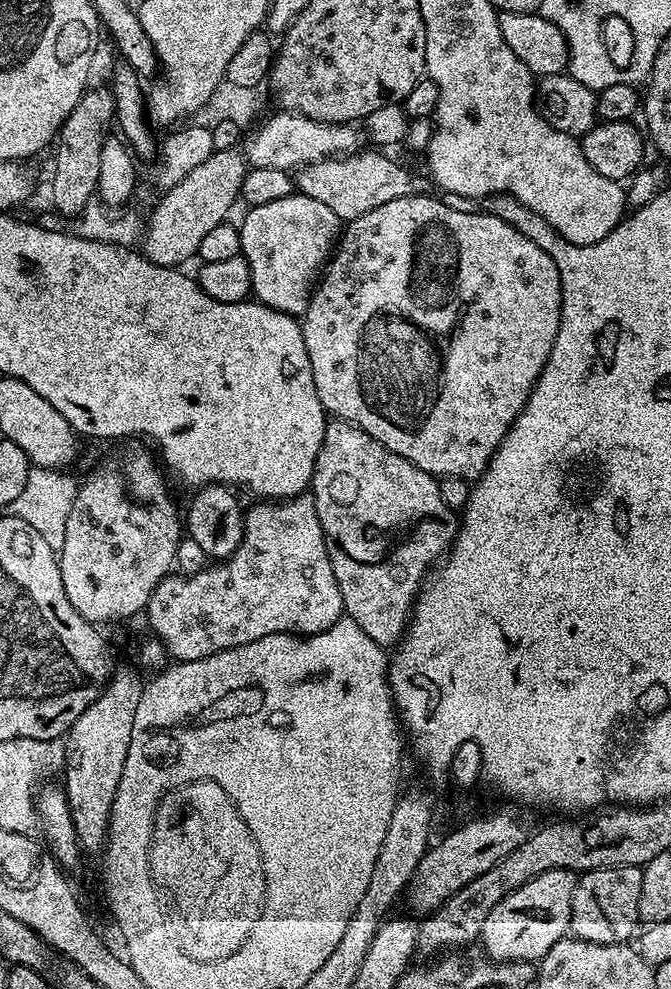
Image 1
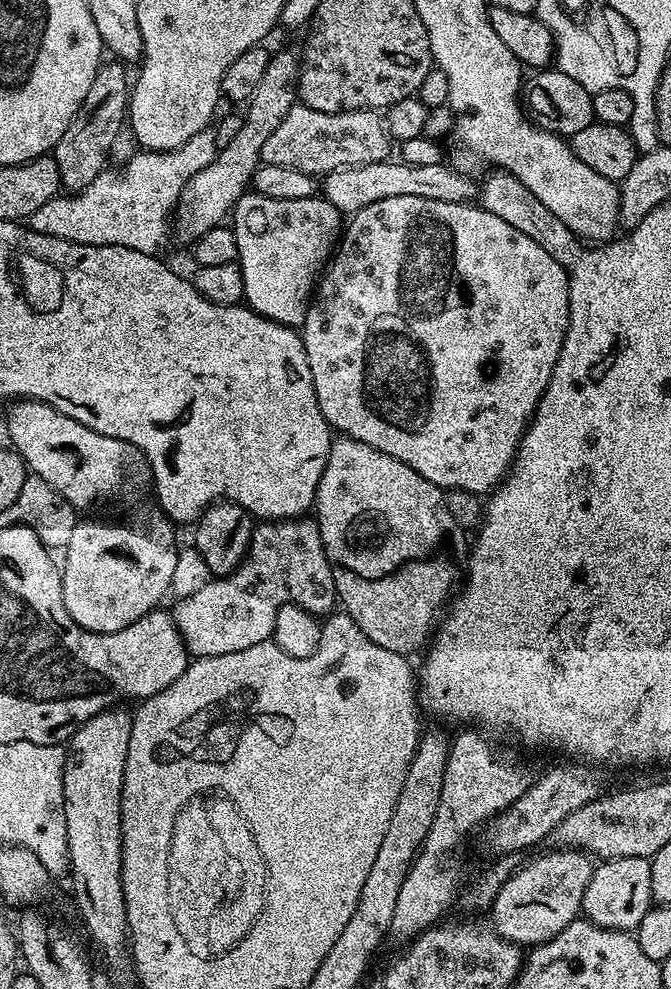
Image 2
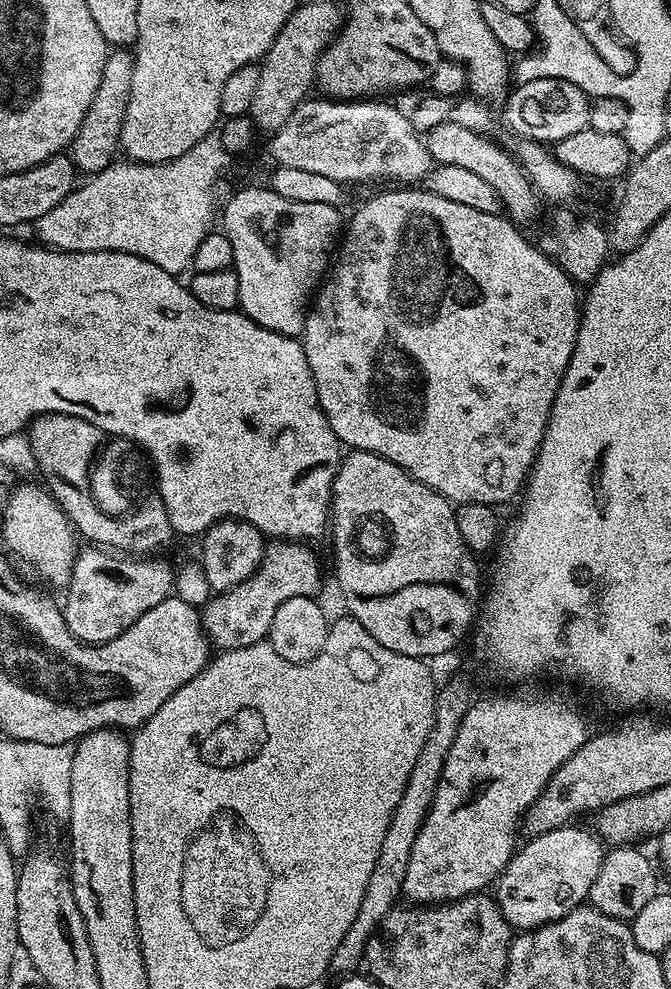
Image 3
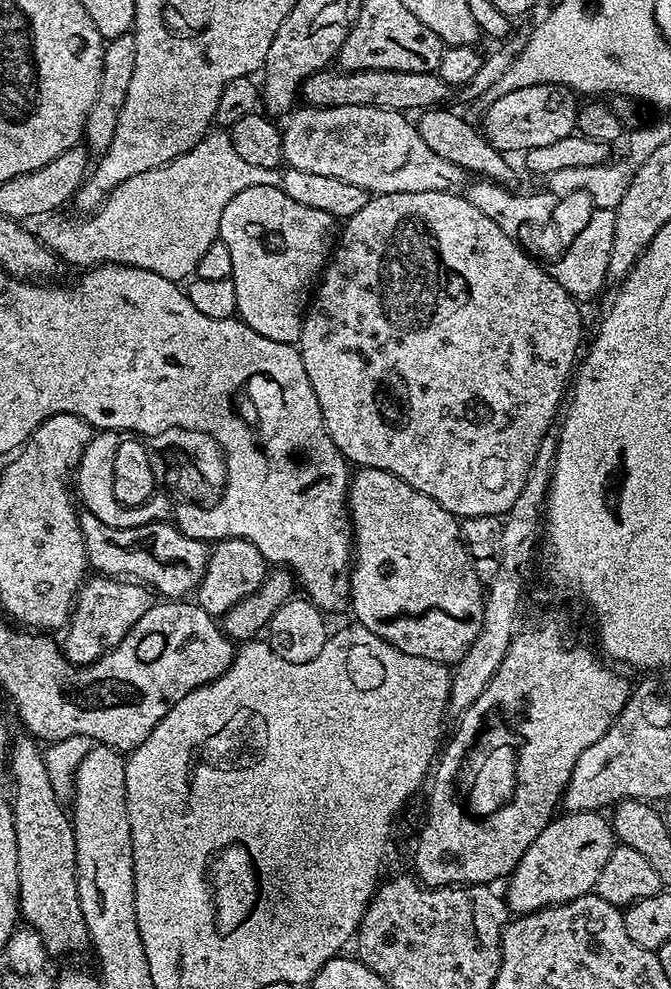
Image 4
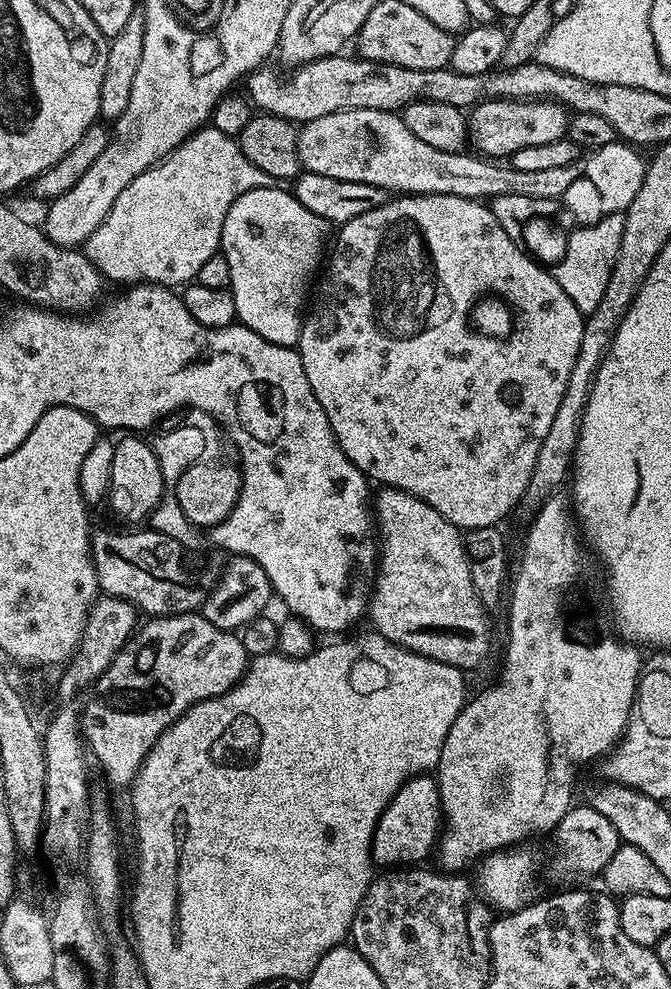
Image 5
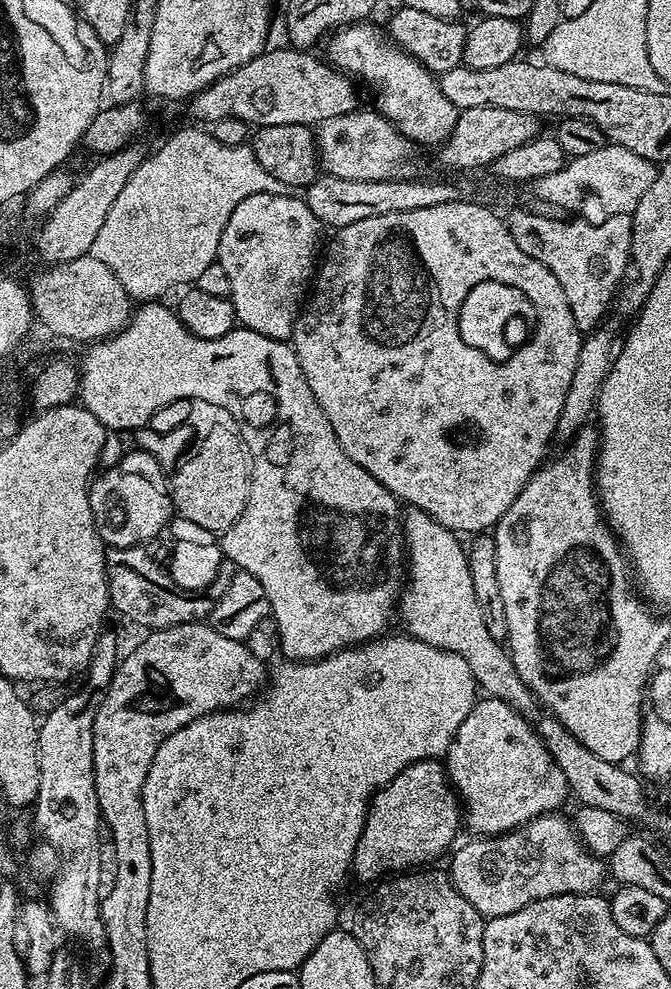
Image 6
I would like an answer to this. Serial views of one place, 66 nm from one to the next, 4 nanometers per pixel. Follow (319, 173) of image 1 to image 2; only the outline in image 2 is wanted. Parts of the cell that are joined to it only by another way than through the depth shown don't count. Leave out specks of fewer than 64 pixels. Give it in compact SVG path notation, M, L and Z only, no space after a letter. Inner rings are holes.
M441 162L434 166L392 163L363 164L327 173L322 180L323 199L329 200L341 214L357 212L370 206L370 202L382 202L382 198L409 196L410 198L434 198L438 202L458 202L459 204L467 204L477 199L477 181L468 180L472 178L461 174L455 167L447 168L447 163Z

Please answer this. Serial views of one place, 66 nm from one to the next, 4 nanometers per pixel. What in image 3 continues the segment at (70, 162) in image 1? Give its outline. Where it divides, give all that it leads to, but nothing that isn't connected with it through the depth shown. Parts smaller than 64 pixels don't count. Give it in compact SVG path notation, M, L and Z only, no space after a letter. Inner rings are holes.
M109 51L106 66L102 66L102 82L98 82L98 90L94 90L94 102L90 102L90 110L86 110L86 118L82 118L82 126L78 126L78 134L70 145L72 162L81 173L101 172L117 159L122 122L126 118L126 106L130 102L130 82L134 82L135 65L136 58L131 51Z

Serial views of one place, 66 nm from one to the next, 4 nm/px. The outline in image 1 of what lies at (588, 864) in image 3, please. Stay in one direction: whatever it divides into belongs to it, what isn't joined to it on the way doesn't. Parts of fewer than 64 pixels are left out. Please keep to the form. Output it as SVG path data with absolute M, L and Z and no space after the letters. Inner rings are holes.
M551 868L544 874L538 874L538 878L530 878L518 890L514 890L494 910L490 910L486 922L482 922L479 943L484 944L483 951L487 959L497 962L502 960L523 960L525 962L539 962L554 946L554 942L565 939L569 935L572 926L572 899L576 889L577 877L573 873L562 870L561 868Z

